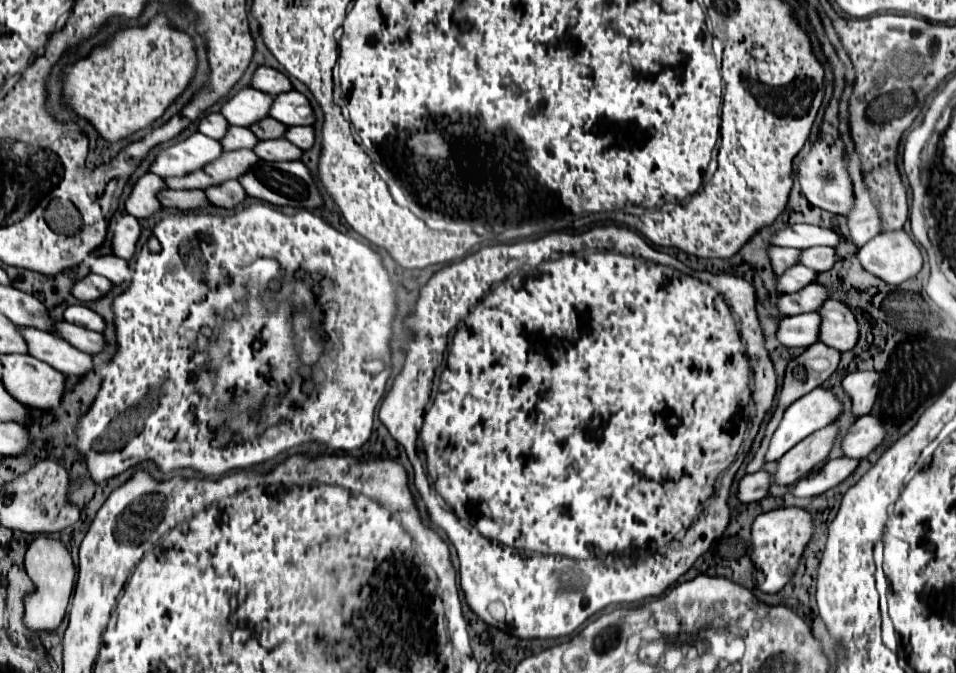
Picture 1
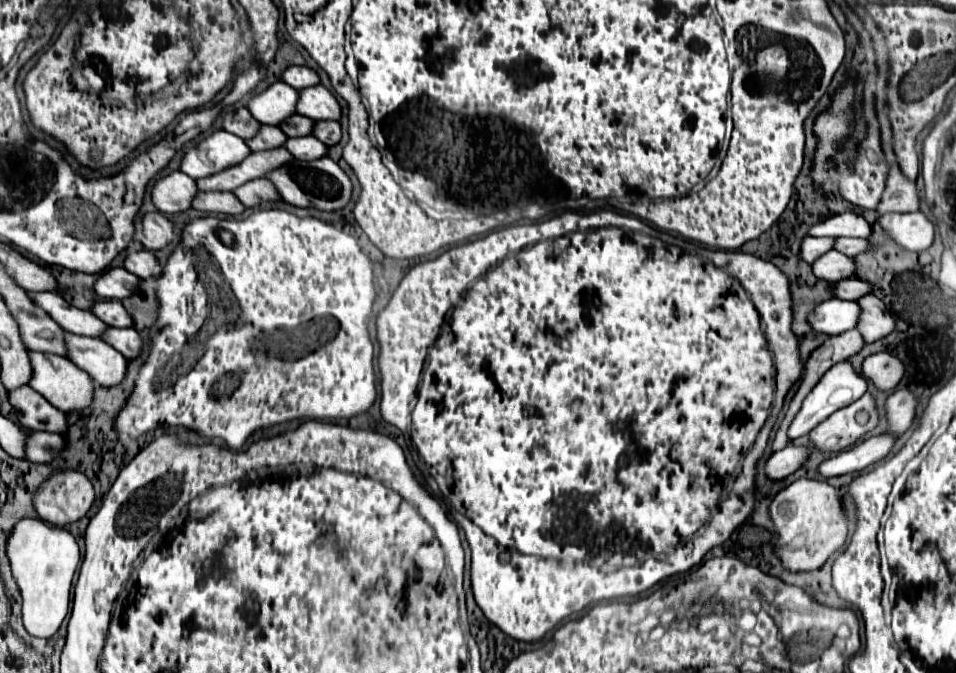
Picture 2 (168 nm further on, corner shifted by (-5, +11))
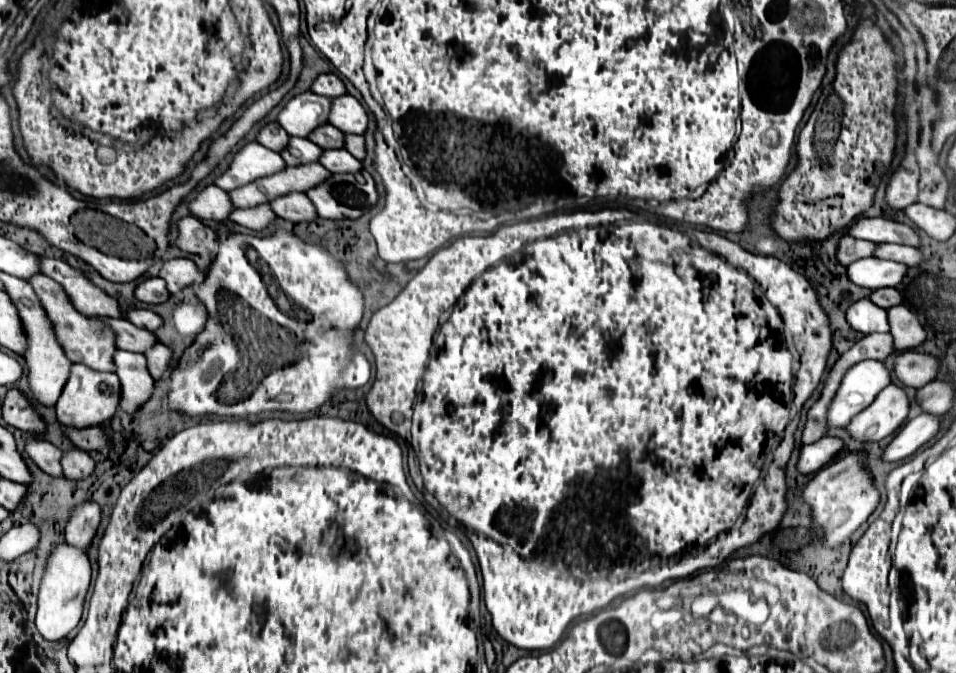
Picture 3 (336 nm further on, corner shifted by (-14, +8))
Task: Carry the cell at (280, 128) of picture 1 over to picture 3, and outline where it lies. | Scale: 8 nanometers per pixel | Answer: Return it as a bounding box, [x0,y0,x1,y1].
[309,124,343,150]

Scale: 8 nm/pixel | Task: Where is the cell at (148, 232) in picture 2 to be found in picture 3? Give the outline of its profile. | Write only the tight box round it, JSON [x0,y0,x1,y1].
[177,216,217,254]

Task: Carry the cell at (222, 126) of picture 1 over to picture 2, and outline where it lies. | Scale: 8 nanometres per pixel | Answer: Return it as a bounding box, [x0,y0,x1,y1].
[222,107,258,139]

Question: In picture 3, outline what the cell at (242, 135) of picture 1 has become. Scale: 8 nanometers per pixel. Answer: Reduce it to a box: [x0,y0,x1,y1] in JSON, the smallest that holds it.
[281,138,323,166]

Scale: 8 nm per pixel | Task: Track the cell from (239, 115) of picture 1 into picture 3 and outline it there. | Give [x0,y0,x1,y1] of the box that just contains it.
[279,92,331,138]

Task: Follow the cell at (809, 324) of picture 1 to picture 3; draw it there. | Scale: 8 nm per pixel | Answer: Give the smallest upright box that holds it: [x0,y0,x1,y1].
[847,298,889,334]

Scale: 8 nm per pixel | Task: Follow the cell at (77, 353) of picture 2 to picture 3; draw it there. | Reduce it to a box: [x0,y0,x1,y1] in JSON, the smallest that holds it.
[115,350,155,412]

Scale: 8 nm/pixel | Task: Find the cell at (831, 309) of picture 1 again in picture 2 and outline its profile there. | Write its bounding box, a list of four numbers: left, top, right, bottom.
[856,295,894,343]

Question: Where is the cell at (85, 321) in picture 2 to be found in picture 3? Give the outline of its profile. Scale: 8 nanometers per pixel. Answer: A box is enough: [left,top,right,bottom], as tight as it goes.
[101,318,159,354]

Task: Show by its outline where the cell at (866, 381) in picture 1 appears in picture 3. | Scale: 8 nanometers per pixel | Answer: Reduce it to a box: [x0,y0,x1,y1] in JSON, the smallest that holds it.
[895,350,939,388]

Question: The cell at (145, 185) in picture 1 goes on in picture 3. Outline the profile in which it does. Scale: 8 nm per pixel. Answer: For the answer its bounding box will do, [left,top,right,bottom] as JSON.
[189,186,235,220]

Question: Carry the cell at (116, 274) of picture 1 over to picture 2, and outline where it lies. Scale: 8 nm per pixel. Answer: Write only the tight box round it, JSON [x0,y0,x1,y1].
[122,251,160,279]

